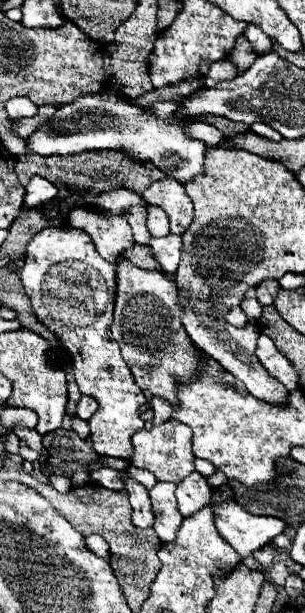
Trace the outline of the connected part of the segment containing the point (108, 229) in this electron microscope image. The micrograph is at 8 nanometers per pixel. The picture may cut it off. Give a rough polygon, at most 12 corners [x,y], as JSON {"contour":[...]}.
{"contour":[[74,207],[72,227],[86,231],[98,253],[114,261],[134,245],[124,215],[102,217]]}

